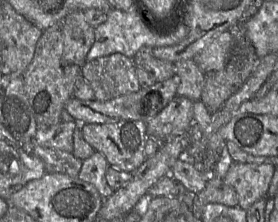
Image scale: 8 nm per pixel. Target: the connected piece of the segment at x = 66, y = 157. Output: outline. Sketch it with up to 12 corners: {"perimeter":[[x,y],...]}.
{"perimeter":[[22,142],[27,154],[44,162],[46,173],[79,175],[83,160],[73,153]]}

